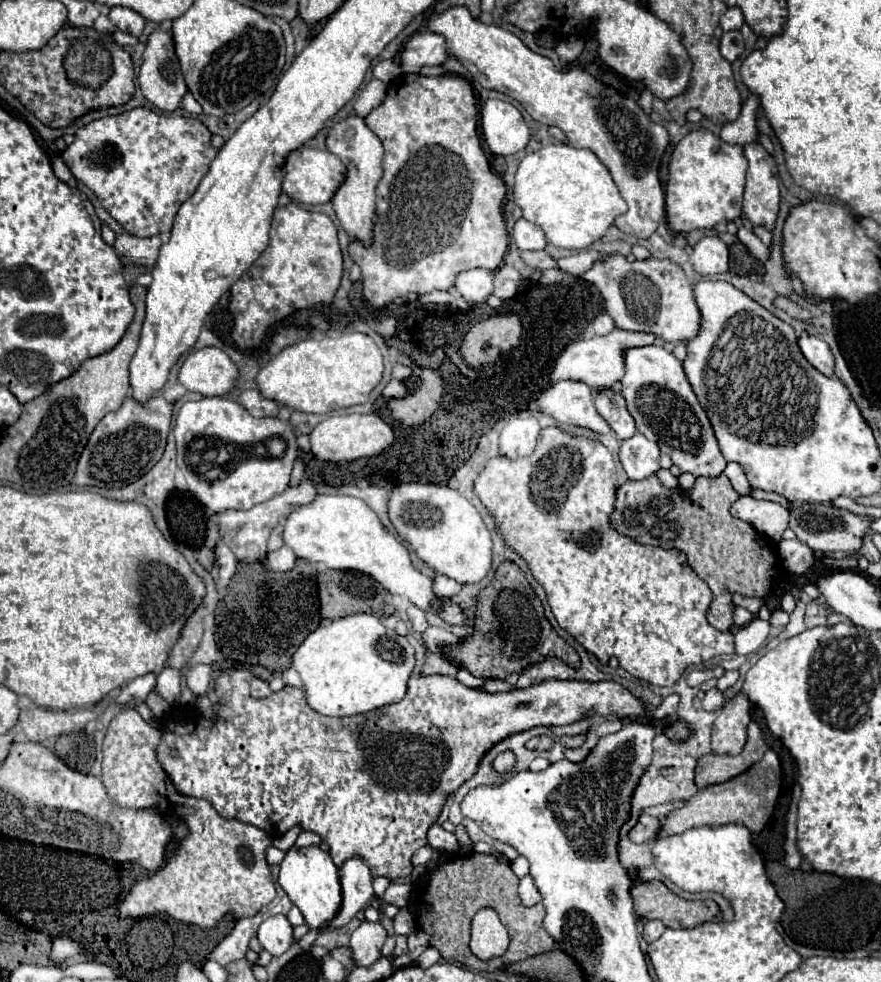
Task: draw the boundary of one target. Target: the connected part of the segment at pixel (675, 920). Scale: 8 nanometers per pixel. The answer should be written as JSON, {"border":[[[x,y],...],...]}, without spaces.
{"border":[[[637,882],[633,884],[633,900],[635,900],[635,912],[641,918],[647,920],[661,920],[667,928],[695,928],[705,922],[721,922],[723,912],[713,900],[683,900],[677,894],[673,894],[663,882]]]}

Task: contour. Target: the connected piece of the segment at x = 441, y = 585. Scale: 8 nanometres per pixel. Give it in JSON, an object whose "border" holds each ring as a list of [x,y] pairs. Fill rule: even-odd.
{"border":[[[443,574],[435,576],[435,594],[439,594],[439,596],[455,596],[455,594],[459,594],[461,588],[463,586],[459,582],[455,582]]]}

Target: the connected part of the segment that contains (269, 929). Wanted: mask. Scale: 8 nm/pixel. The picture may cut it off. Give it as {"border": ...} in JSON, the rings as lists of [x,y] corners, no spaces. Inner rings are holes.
{"border":[[[271,916],[259,926],[257,938],[263,950],[271,956],[281,956],[293,944],[293,926],[285,916]]]}

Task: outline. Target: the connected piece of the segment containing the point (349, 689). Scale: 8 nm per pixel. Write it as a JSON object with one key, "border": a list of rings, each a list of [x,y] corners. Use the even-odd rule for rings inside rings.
{"border":[[[373,614],[337,618],[311,632],[293,654],[307,704],[325,716],[353,716],[403,700],[415,668],[415,650],[405,636],[385,628]]]}

